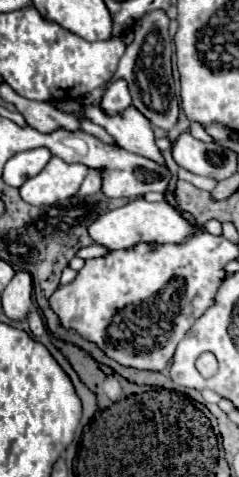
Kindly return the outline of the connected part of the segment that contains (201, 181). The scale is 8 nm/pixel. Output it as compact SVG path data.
M179 170L179 178L181 180L187 180L187 182L191 182L191 184L195 184L197 188L201 188L201 190L213 190L215 186L217 186L217 182L213 180L213 178L203 178L203 176L195 176L195 174L191 174L191 172L187 172L187 170Z

